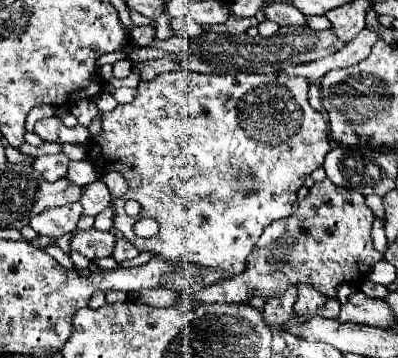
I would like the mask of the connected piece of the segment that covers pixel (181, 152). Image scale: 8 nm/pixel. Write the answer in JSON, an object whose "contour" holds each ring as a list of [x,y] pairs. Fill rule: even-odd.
{"contour":[[[166,72],[166,74],[158,74],[152,80],[140,80],[138,88],[136,88],[136,96],[130,104],[122,104],[116,106],[112,112],[104,112],[102,114],[102,134],[90,136],[88,144],[86,144],[86,154],[88,160],[96,166],[98,174],[108,174],[108,172],[120,172],[124,176],[124,180],[128,182],[128,190],[124,196],[116,198],[114,204],[114,226],[140,250],[140,252],[150,252],[154,258],[162,258],[170,264],[174,264],[174,272],[170,274],[172,284],[166,284],[164,288],[176,290],[176,292],[196,292],[196,288],[204,288],[214,284],[220,278],[232,278],[238,272],[242,272],[242,268],[246,266],[246,258],[252,252],[254,244],[258,242],[262,230],[278,218],[288,218],[296,212],[298,208],[298,190],[304,186],[304,178],[310,176],[316,168],[322,166],[322,156],[326,156],[326,152],[332,148],[330,144],[330,130],[326,126],[326,120],[320,116],[320,112],[316,112],[310,104],[308,104],[308,80],[298,78],[298,76],[286,76],[286,74],[196,74],[196,72]],[[126,200],[136,200],[142,210],[140,216],[142,218],[154,218],[160,224],[160,232],[154,238],[138,238],[134,234],[134,230],[130,230],[130,216],[126,216],[124,212],[124,202]],[[190,264],[196,264],[200,268],[196,284],[174,284],[174,274],[178,272],[178,268],[188,268]]]}

